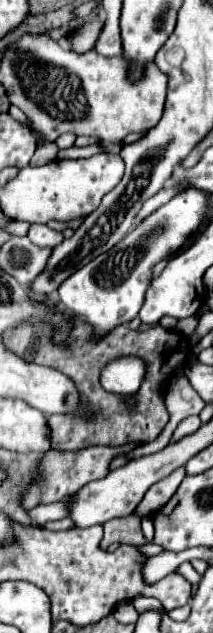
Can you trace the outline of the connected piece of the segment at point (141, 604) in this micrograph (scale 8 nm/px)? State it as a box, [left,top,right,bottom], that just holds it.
[133,596,165,614]

